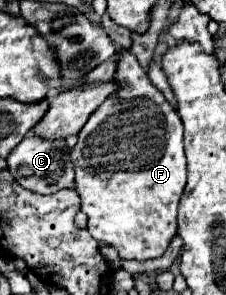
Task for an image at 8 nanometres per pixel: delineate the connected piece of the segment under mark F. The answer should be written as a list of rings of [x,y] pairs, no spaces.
[[[118,51],[116,53],[118,61],[116,61],[116,75],[114,75],[114,83],[118,85],[118,91],[112,93],[92,115],[90,119],[86,121],[86,125],[82,127],[82,131],[78,133],[78,143],[72,151],[72,163],[74,163],[74,171],[76,171],[76,177],[74,177],[74,189],[76,193],[80,195],[82,199],[82,211],[88,215],[88,233],[100,241],[100,243],[106,243],[110,247],[114,247],[118,251],[118,255],[122,259],[136,259],[136,261],[146,261],[146,259],[156,259],[156,257],[162,257],[164,251],[168,249],[172,237],[176,235],[176,215],[178,215],[178,201],[182,197],[182,191],[184,191],[184,185],[186,185],[186,157],[184,157],[184,143],[182,143],[182,123],[180,123],[180,117],[176,113],[176,109],[166,101],[166,97],[162,95],[160,89],[156,89],[152,85],[152,81],[148,79],[146,71],[140,67],[140,63],[136,61],[136,57],[130,53],[130,51]]]

